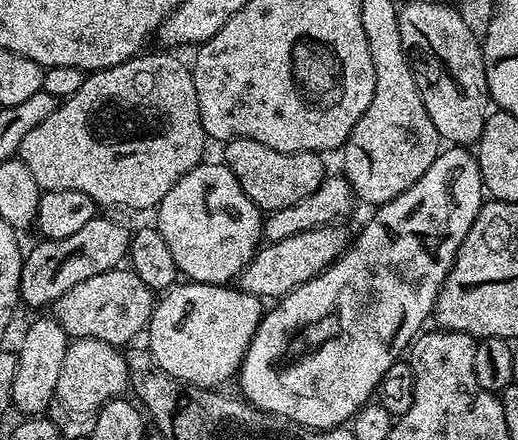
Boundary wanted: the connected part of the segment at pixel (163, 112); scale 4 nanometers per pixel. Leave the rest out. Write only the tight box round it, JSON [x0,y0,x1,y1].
[19,52,207,210]

